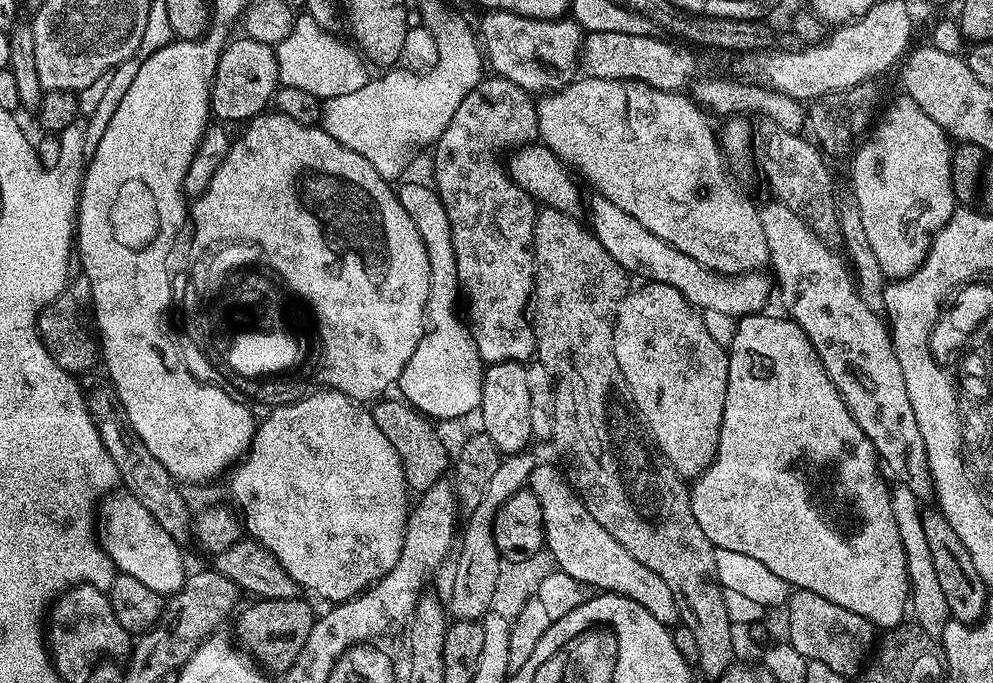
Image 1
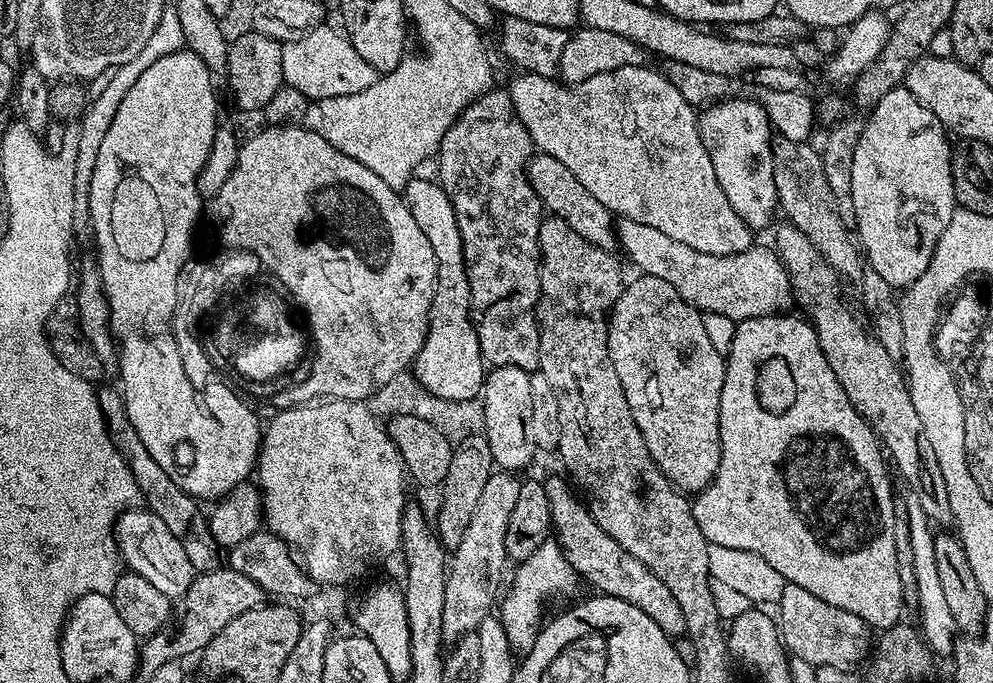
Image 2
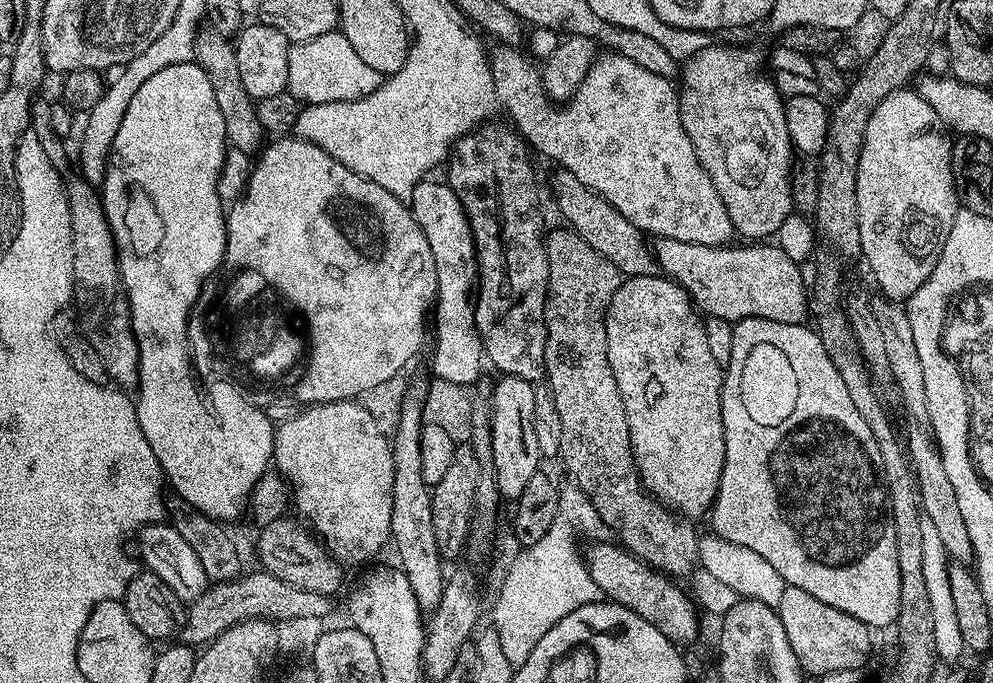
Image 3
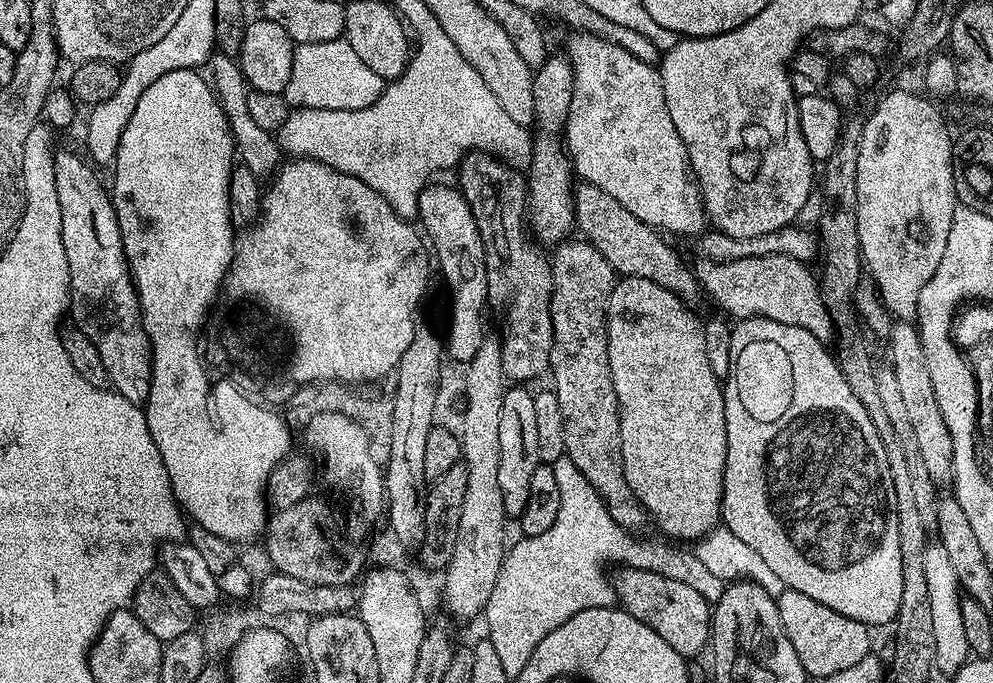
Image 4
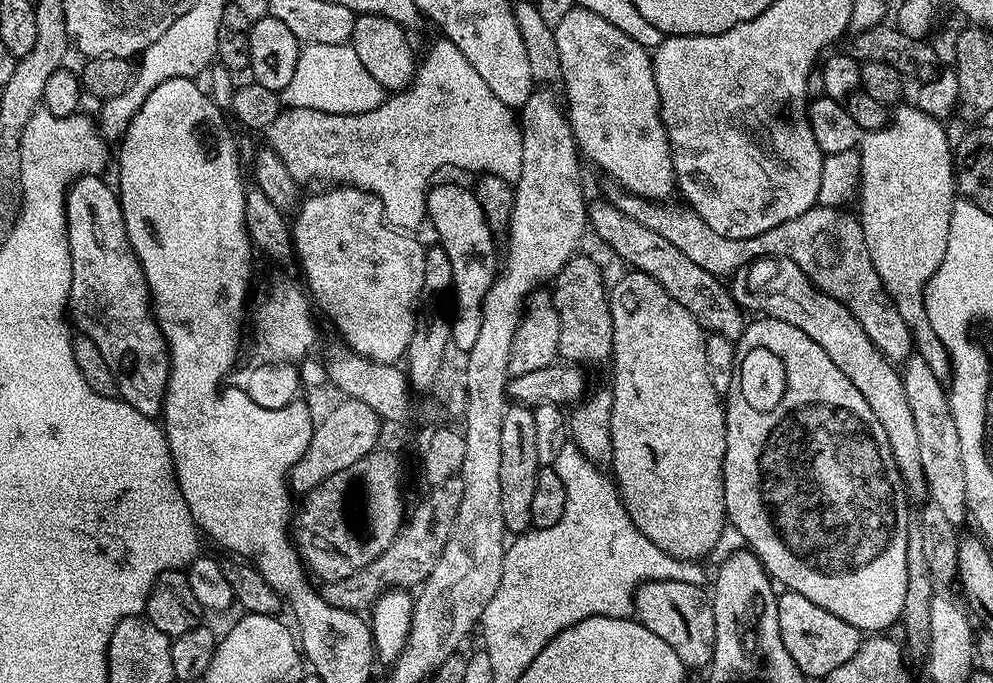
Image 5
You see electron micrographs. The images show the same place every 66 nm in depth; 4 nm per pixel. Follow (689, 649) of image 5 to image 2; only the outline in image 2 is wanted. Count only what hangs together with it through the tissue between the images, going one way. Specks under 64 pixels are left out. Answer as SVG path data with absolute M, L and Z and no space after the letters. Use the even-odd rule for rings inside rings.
M561 476L545 479L543 485L546 498L550 498L555 539L577 577L583 583L585 580L599 595L622 598L622 602L638 606L638 610L642 610L642 614L647 614L658 625L658 630L662 630L666 635L673 638L683 637L685 630L682 606L678 606L678 601L674 594L670 594L666 582L662 582L658 574L646 570L646 566L642 566L642 562L638 562L634 554L622 550L622 546L618 546L618 542L614 542L614 538L610 538L610 534L606 534L606 530L598 526L598 522L594 522L594 518L588 513L587 504L573 491L569 481Z

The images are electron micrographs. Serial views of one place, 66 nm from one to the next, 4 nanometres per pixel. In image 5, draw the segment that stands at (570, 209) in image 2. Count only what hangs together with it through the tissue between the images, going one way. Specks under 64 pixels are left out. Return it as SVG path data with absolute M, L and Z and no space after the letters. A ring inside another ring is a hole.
M603 198L589 203L588 223L629 269L650 274L650 278L654 278L654 282L658 282L658 286L662 286L674 302L682 302L682 306L694 314L705 333L722 334L722 338L730 338L734 342L740 339L746 327L746 313L738 306L731 291L725 285L723 288L720 285L723 283L714 274L690 262L690 258L686 258L686 254L677 250L667 238L662 238L662 234L654 234L654 230L642 226L642 222L634 222L634 218L622 214L622 210Z

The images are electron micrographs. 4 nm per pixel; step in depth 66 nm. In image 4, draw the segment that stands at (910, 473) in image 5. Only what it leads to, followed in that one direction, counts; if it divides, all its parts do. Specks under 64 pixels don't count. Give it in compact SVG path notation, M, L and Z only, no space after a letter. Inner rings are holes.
M751 256L750 258L738 258L737 260L731 260L730 262L718 262L717 260L710 260L707 258L701 259L699 261L700 265L695 265L694 271L696 273L696 279L700 282L700 287L706 293L707 299L708 296L721 308L723 315L728 318L733 318L737 321L749 320L755 316L761 316L762 318L770 318L774 322L782 322L782 326L798 326L802 330L806 330L810 334L814 334L814 338L828 342L833 339L834 336L834 325L832 323L832 315L829 314L827 306L824 304L824 297L820 294L820 282L815 271L812 272L807 263L802 260L795 260L792 256Z

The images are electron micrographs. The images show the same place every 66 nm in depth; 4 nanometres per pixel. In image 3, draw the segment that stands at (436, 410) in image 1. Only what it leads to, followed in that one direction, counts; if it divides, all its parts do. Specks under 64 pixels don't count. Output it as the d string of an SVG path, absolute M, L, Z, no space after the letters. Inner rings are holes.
M425 178L418 182L418 186L414 186L410 197L410 207L414 222L418 222L418 226L422 226L422 234L426 234L426 242L430 242L430 254L434 254L434 266L436 267L436 298L434 301L434 316L436 312L436 349L432 352L432 372L435 379L445 380L446 382L456 383L461 386L469 386L480 376L480 363L485 363L484 343L480 340L480 335L476 329L476 305L474 303L474 293L478 288L478 269L476 267L476 247L474 246L474 238L470 230L470 222L466 218L466 210L462 210L462 202L458 202L458 194L454 194L454 190L446 182L440 184L433 178Z

